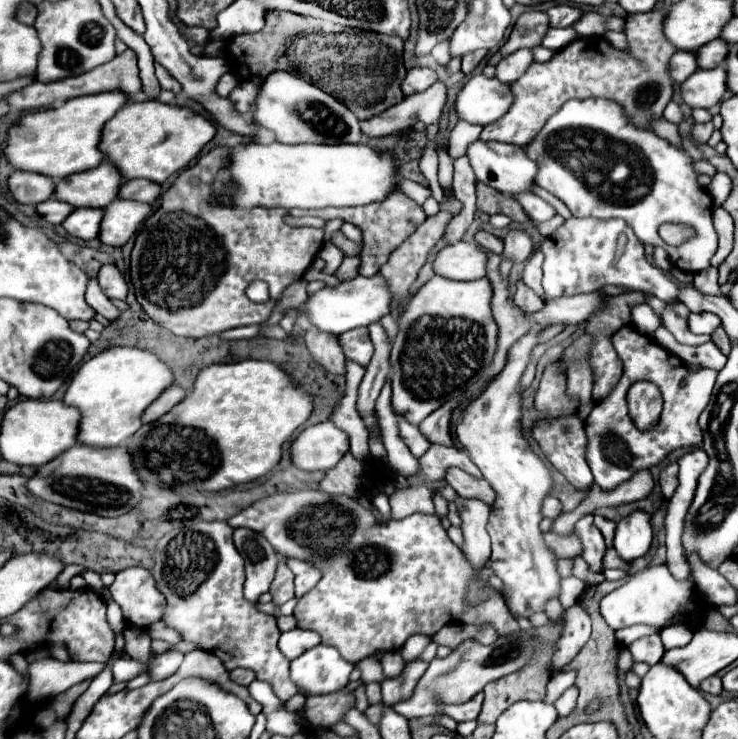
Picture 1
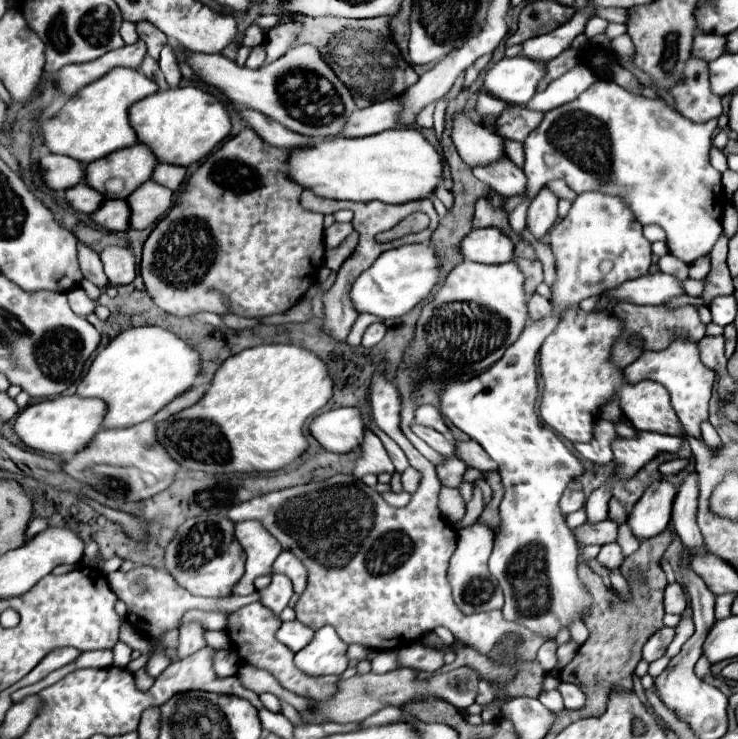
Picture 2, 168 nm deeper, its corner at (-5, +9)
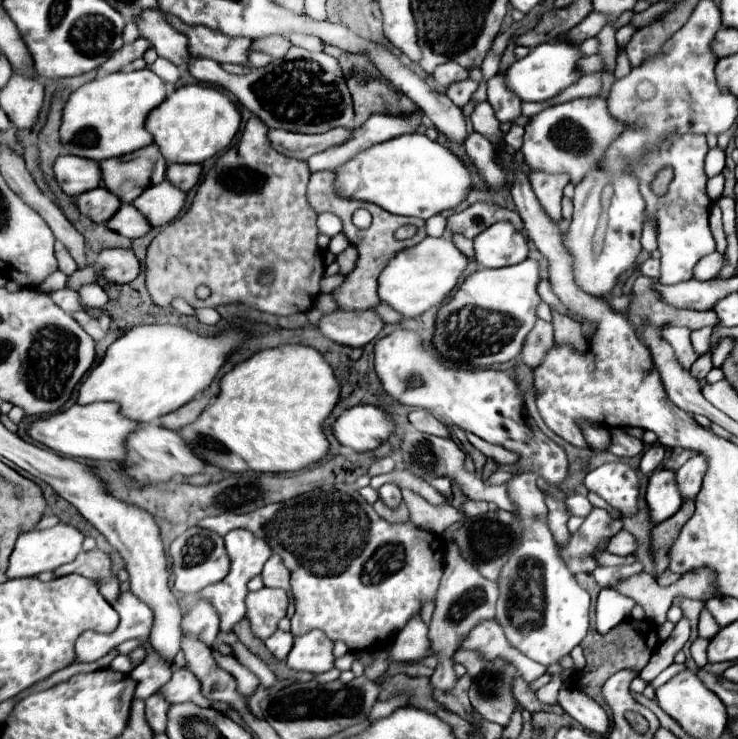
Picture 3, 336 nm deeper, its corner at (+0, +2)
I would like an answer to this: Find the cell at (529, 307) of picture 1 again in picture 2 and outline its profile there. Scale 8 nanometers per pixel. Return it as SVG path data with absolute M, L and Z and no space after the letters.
M533 294L533 296L529 298L527 306L529 306L529 316L531 316L533 320L539 320L539 318L543 318L543 314L549 314L549 312L551 312L549 300L543 298L543 296L539 296L539 294Z

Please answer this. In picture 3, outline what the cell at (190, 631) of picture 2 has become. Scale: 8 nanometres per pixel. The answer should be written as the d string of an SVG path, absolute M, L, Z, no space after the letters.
M198 601L194 609L188 611L182 619L182 631L194 633L206 645L212 645L218 635L218 611L210 601Z

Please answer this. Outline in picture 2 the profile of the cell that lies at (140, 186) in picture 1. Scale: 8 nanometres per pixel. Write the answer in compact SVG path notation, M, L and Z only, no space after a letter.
M157 164L153 170L153 176L151 176L153 182L167 186L169 190L177 190L181 186L183 178L185 178L185 168L171 166L171 164Z

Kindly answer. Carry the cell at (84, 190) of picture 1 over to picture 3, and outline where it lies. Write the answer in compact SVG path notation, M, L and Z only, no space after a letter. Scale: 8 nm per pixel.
M156 143L142 147L126 157L106 159L100 163L104 185L122 199L132 203L144 189L164 181L166 159L162 157Z

